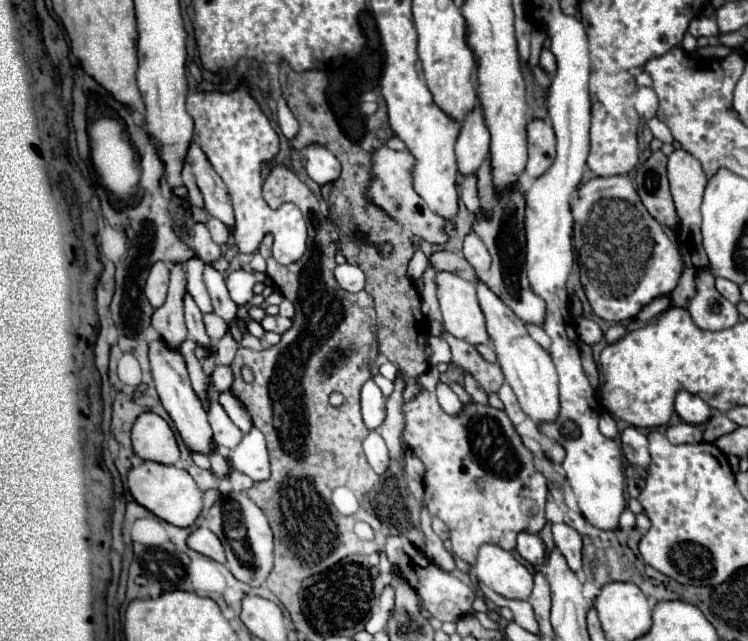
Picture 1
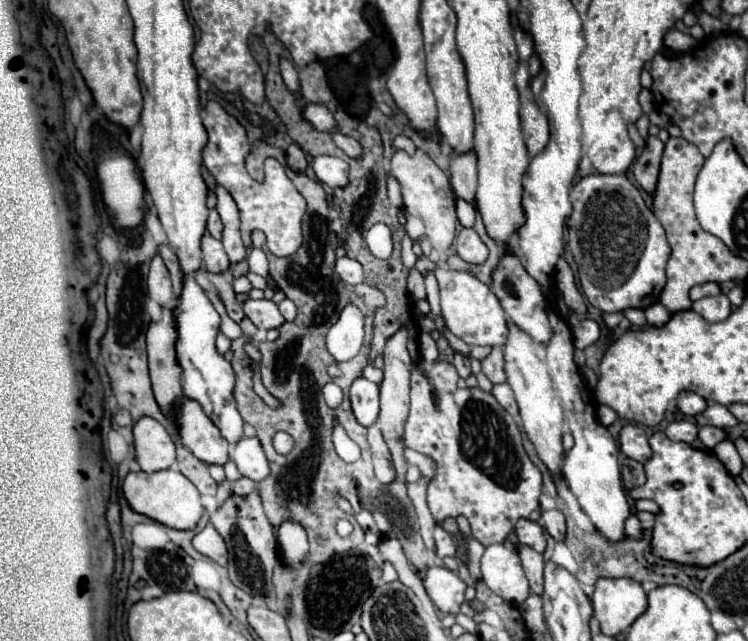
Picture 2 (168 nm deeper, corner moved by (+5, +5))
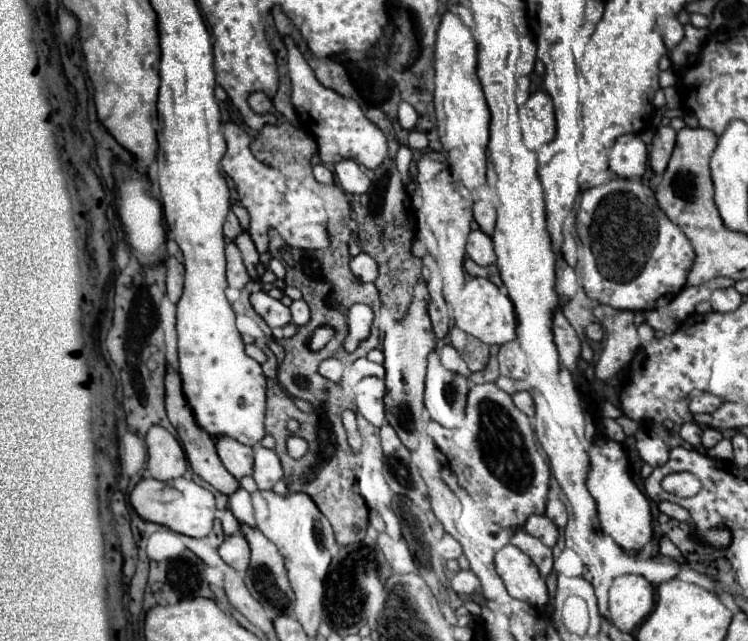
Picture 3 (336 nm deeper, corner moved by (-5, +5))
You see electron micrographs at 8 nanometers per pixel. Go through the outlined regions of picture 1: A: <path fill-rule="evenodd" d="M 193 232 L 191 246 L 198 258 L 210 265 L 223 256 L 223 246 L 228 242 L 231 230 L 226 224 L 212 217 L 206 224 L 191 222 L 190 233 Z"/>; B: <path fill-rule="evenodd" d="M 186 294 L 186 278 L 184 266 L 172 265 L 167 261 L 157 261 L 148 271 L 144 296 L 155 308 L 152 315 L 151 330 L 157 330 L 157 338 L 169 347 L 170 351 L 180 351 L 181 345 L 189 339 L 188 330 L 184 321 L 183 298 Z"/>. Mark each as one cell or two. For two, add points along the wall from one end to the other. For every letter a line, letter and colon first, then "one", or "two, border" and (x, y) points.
A: two, border (206, 224), (205, 226), (210, 237), (222, 246)
B: two, border (172, 265), (166, 297), (161, 305), (155, 309)

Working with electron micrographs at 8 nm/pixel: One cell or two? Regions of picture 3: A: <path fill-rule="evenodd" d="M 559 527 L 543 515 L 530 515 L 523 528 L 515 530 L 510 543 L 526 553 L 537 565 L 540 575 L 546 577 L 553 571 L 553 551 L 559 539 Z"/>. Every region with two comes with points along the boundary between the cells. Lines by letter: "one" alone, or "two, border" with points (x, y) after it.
A: two, border (523, 527), (527, 532), (536, 536), (551, 548)

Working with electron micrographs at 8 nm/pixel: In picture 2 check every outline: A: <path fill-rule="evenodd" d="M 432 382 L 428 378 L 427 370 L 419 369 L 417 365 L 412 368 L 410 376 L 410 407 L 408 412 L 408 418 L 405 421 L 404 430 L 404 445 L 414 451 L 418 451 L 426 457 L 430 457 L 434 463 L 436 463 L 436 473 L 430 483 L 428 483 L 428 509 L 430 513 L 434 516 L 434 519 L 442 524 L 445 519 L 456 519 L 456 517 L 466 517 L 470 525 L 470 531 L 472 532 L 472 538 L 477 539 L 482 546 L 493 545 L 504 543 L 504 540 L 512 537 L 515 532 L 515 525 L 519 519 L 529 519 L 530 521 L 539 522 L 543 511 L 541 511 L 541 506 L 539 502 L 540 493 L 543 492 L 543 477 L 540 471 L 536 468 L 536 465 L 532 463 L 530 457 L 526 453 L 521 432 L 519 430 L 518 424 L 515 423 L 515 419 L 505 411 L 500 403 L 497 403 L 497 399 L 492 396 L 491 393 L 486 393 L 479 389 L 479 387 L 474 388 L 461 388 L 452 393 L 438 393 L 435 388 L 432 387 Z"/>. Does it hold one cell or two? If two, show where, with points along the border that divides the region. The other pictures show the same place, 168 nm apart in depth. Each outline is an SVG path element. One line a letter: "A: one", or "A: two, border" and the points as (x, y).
A: one

